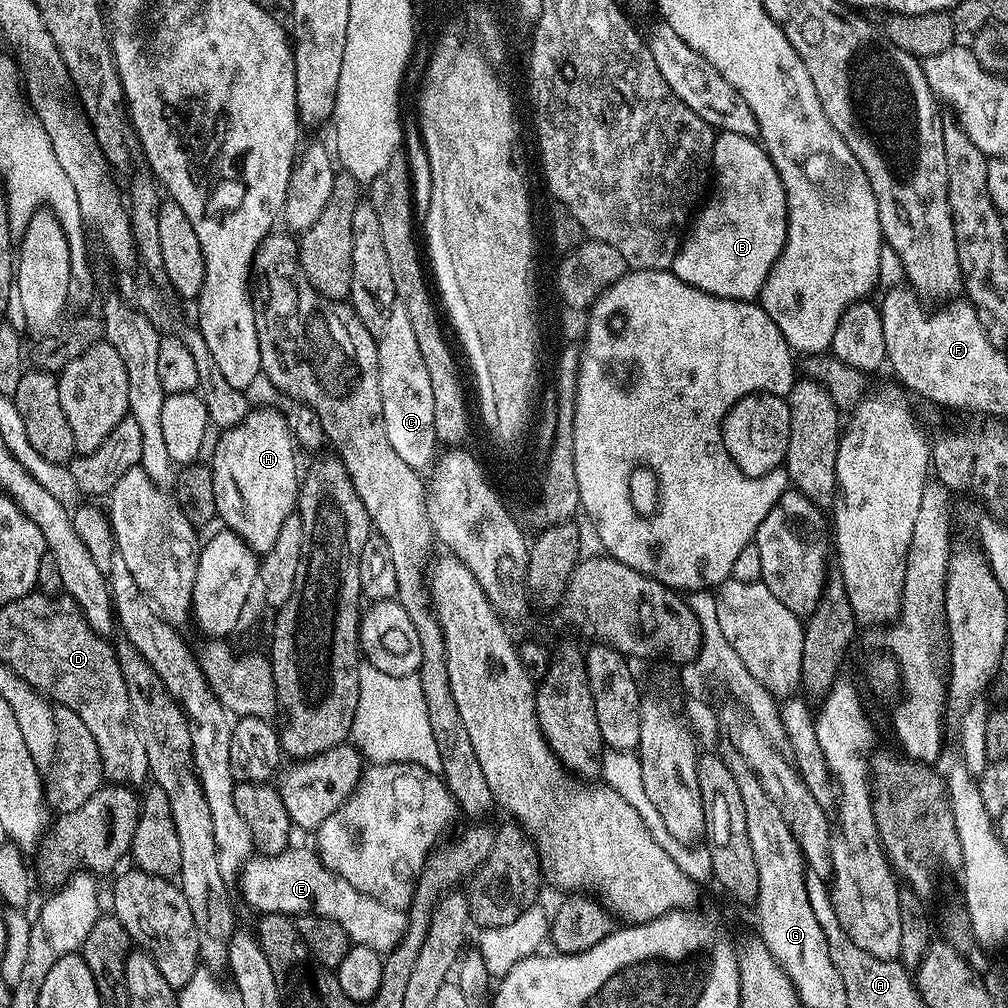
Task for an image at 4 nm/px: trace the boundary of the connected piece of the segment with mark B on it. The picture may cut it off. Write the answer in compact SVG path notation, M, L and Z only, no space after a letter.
M720 132L716 137L712 147L711 171L714 173L714 184L716 180L716 189L713 190L712 197L711 192L707 197L708 205L706 200L703 207L695 213L670 270L675 276L682 278L682 282L711 296L755 301L786 246L788 203L782 178L778 178L778 170L774 170L774 162L770 162L763 144L751 136L729 132Z

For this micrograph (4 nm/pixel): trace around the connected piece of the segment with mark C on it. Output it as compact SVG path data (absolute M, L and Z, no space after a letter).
M398 302L390 310L386 330L378 333L376 349L386 438L390 438L390 446L394 446L398 458L402 458L406 466L417 470L427 469L438 456L434 430L434 390L430 390L430 374L426 371L426 362L422 362L406 306Z

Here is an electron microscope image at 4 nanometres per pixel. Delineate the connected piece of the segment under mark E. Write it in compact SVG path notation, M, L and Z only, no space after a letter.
M289 846L284 852L273 856L256 854L244 861L242 865L244 885L241 886L240 892L252 907L257 908L257 913L277 912L293 918L314 914L315 916L334 918L334 922L338 922L338 926L342 926L342 930L346 930L352 944L370 946L370 950L381 954L387 954L399 946L400 939L408 931L407 911L391 908L374 898L370 898L366 893L359 892L354 886L350 886L350 882L346 882L346 878L342 878L336 872L331 872L311 847L308 847L309 849L296 847Z

